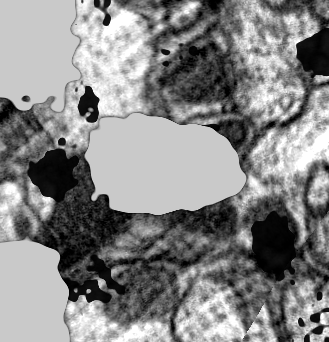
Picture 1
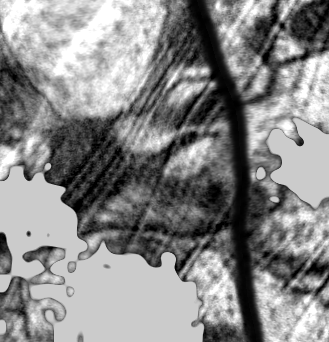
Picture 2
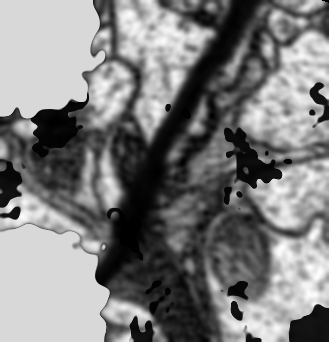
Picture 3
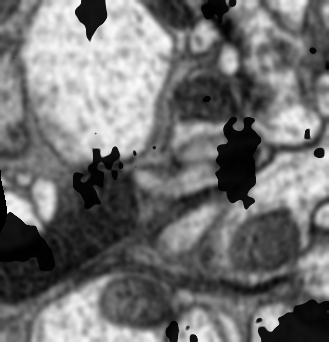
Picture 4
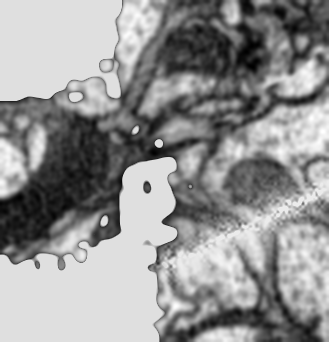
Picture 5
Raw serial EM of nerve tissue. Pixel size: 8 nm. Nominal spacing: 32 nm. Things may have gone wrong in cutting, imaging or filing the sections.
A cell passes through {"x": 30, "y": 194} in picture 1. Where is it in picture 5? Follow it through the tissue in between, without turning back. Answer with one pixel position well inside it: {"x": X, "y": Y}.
{"x": 37, "y": 140}

